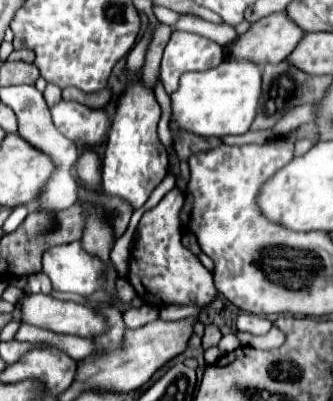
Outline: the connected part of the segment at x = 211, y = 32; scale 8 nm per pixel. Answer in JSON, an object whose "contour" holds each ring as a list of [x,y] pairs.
{"contour":[[[182,16],[180,22],[174,26],[176,30],[186,30],[186,32],[194,32],[200,36],[206,36],[218,44],[230,44],[236,38],[236,30],[228,24],[212,24],[200,18],[192,18],[192,16]]]}

